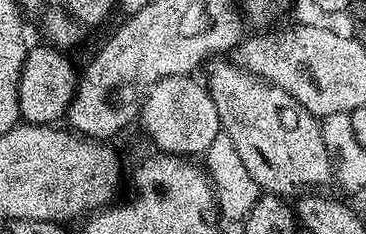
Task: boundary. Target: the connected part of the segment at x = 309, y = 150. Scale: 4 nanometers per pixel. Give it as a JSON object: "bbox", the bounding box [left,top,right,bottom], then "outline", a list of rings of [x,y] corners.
{"bbox":[205,57,334,197],"outline":[[[218,57],[205,68],[205,88],[210,92],[212,102],[219,113],[219,125],[228,137],[232,137],[232,145],[236,145],[236,153],[240,153],[240,161],[252,173],[252,181],[263,191],[283,197],[301,196],[311,189],[322,189],[331,182],[334,170],[330,164],[328,151],[324,145],[321,122],[296,97],[292,97],[282,87],[277,87],[250,71],[239,67],[237,62],[229,58]]]}

